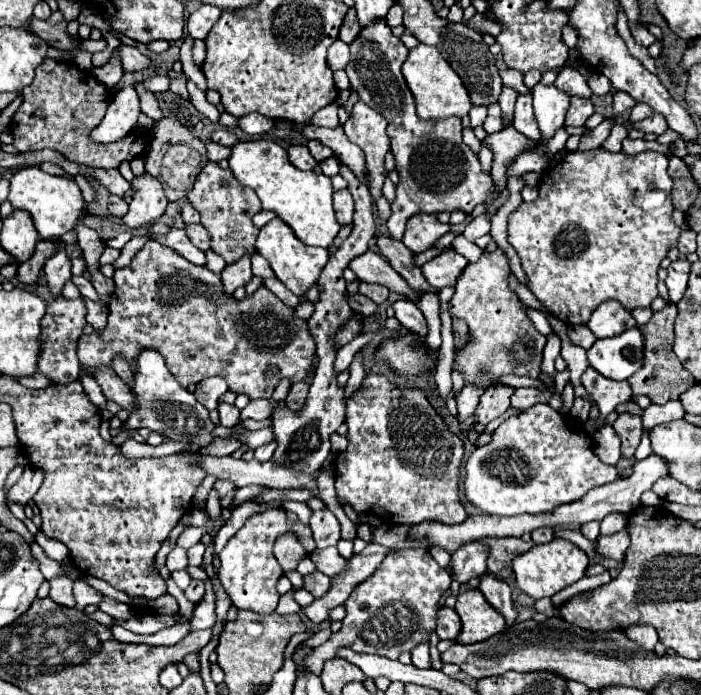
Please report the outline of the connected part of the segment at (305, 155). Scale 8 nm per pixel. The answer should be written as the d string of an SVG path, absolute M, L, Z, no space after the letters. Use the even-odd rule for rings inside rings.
M290 146L288 148L288 160L296 166L296 168L300 168L300 170L312 170L318 162L312 158L312 154L308 152L308 148L306 146Z

